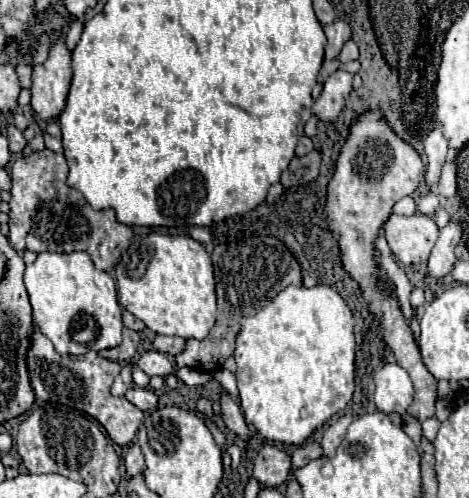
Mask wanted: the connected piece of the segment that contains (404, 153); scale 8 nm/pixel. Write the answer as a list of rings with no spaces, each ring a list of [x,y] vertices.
[[[378,108],[374,112],[364,112],[354,120],[350,126],[346,144],[342,144],[342,152],[336,160],[334,176],[328,184],[328,196],[326,196],[326,224],[330,224],[330,232],[334,232],[334,238],[338,240],[342,266],[346,272],[358,282],[362,296],[368,304],[368,310],[380,320],[380,330],[384,342],[394,352],[396,362],[408,372],[414,384],[414,402],[410,408],[402,414],[402,418],[416,418],[420,422],[436,416],[436,400],[438,400],[438,382],[436,378],[426,370],[418,344],[412,336],[410,324],[404,318],[404,312],[400,308],[398,298],[394,298],[386,288],[380,286],[382,280],[378,280],[378,262],[376,262],[376,238],[386,224],[386,220],[392,214],[392,206],[404,198],[410,196],[422,178],[424,162],[418,154],[418,150],[404,142],[400,136],[394,134],[390,124],[378,116]]]

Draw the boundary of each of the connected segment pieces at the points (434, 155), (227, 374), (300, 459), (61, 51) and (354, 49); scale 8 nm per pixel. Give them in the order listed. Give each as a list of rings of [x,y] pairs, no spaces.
[[[434,128],[426,138],[424,138],[424,152],[426,152],[426,184],[432,186],[438,182],[440,178],[440,170],[446,162],[446,152],[448,152],[448,144],[446,138],[442,136],[442,128]]]
[[[220,368],[220,370],[214,374],[214,380],[216,380],[228,394],[232,394],[234,398],[238,396],[238,390],[236,390],[236,378],[234,378],[234,374],[232,374],[230,370]]]
[[[310,438],[310,440],[306,440],[302,446],[298,446],[298,448],[294,450],[294,454],[292,454],[292,464],[294,464],[294,466],[306,466],[308,462],[312,462],[312,460],[316,460],[316,458],[320,458],[320,456],[322,456],[320,444],[318,444],[314,438]]]
[[[64,38],[50,44],[48,60],[32,72],[32,108],[42,120],[54,120],[66,106],[72,80],[70,50]]]
[[[348,40],[348,42],[342,46],[342,52],[340,52],[338,60],[344,64],[344,62],[356,60],[356,58],[358,58],[358,46],[356,46],[352,40]]]

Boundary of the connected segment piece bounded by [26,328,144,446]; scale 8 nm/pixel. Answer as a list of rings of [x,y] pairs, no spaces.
[[[34,328],[30,336],[30,348],[26,352],[26,366],[28,366],[32,390],[40,404],[56,402],[70,410],[92,416],[104,426],[108,436],[120,446],[128,446],[134,442],[138,426],[142,424],[142,418],[144,418],[142,410],[138,410],[126,398],[110,396],[110,386],[122,368],[120,362],[100,358],[96,352],[86,352],[84,356],[74,356],[74,358],[62,356],[54,350],[50,340],[46,340],[46,336],[42,336],[42,332]]]

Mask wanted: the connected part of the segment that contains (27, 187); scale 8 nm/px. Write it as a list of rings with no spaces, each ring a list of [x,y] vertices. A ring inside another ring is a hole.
[[[52,150],[34,152],[30,156],[18,156],[12,166],[12,200],[10,200],[10,246],[18,252],[78,252],[84,250],[90,254],[92,262],[100,270],[110,270],[126,252],[132,240],[132,230],[120,224],[114,216],[114,210],[94,210],[82,196],[82,192],[70,188],[66,184],[68,164],[64,154],[56,154]]]

